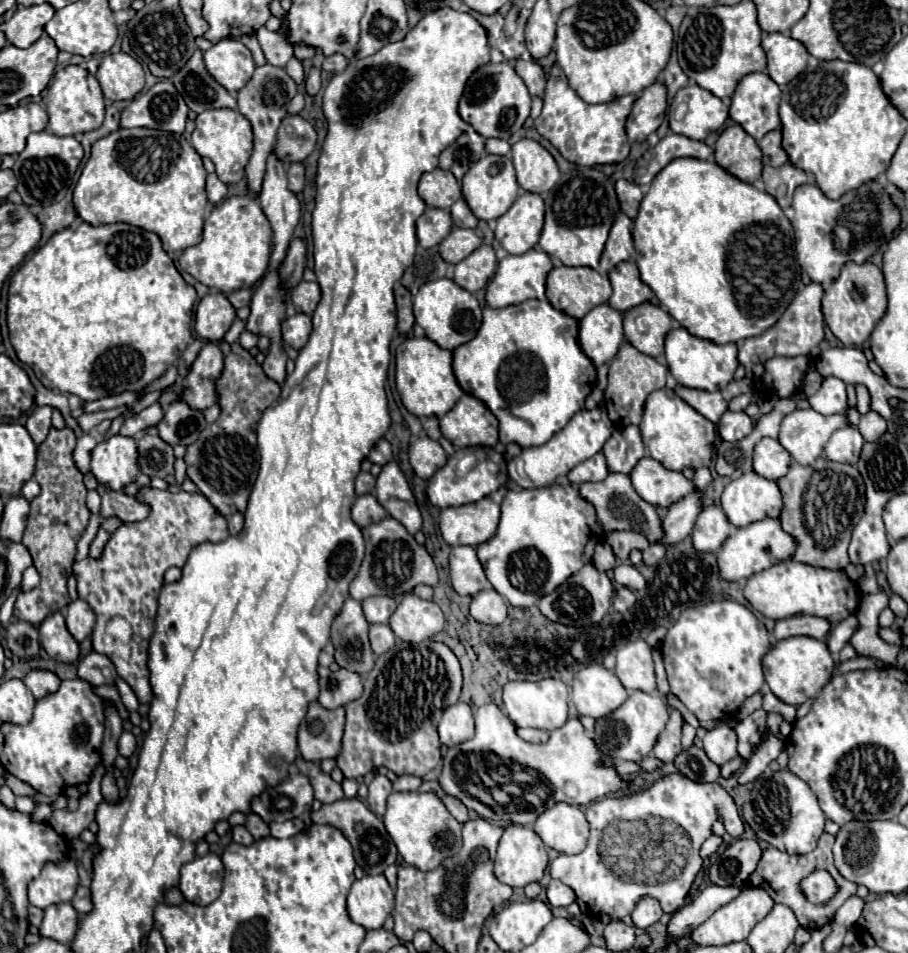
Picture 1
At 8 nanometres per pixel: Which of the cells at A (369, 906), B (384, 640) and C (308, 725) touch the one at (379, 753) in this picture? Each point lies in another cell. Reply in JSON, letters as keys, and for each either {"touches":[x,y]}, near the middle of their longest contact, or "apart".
{"A":"apart","B":{"touches":[389,649]},"C":{"touches":[343,731]}}

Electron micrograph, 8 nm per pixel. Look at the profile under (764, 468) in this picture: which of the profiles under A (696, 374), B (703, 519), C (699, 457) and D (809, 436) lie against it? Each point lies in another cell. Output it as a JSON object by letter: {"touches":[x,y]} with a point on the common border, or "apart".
{"A":"apart","B":"apart","C":"apart","D":{"touches":[785,449]}}

